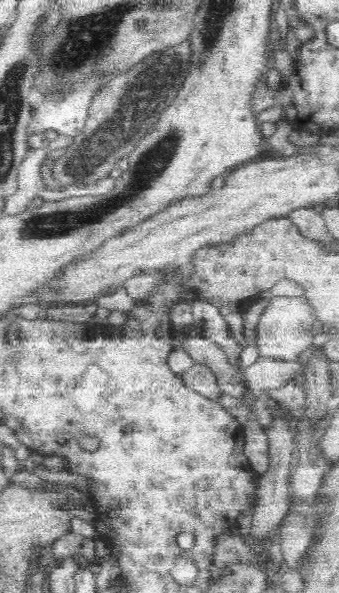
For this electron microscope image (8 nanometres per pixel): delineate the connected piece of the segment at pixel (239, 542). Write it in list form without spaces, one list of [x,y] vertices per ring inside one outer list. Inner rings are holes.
[[[237,533],[221,536],[217,546],[215,546],[214,564],[217,568],[225,568],[231,564],[249,565],[251,560],[255,560],[255,554],[244,542],[244,537]]]

